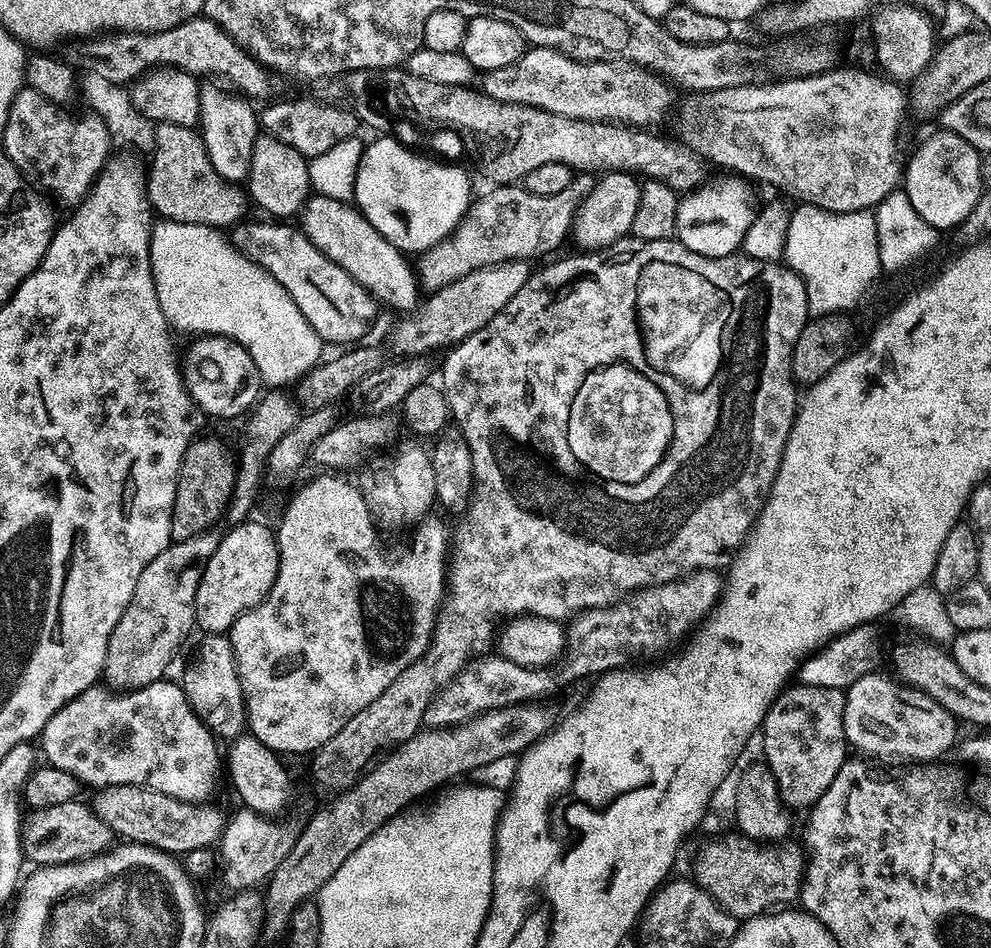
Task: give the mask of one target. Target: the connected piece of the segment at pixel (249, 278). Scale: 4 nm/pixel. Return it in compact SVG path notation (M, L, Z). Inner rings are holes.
M166 219L153 223L150 262L152 277L158 290L158 302L162 306L164 317L173 329L181 328L184 332L196 332L192 334L226 336L238 342L250 354L265 385L295 385L301 376L305 376L311 368L321 363L320 335L310 326L310 322L306 322L302 310L294 306L294 298L286 294L286 290L267 269L224 236L227 235L222 234L221 229L201 224L183 224Z

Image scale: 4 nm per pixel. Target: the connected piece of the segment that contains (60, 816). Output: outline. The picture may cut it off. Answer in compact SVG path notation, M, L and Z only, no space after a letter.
M77 798L70 802L62 802L58 806L33 808L23 817L20 825L20 848L24 852L25 861L36 866L50 864L69 864L74 860L87 860L90 856L98 856L113 843L114 834L94 813L83 799Z

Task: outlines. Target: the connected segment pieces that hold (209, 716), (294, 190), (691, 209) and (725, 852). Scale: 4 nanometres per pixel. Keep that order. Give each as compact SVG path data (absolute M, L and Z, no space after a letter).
M208 634L203 639L182 679L188 707L217 737L228 738L243 733L246 728L244 691L238 678L231 639L224 634Z
M267 134L257 135L250 158L246 191L251 203L256 204L272 218L292 218L299 213L310 195L308 160L286 142Z
M726 174L721 180L708 184L705 188L697 187L680 196L678 222L675 239L686 245L694 254L703 256L731 256L744 243L744 235L750 230L758 208L752 205L752 188L747 179Z
M741 834L734 836L720 836L717 840L708 840L696 852L696 861L692 864L691 879L697 886L710 896L722 909L743 922L749 916L762 916L766 912L788 906L791 900L795 901L800 894L800 885L804 883L806 867L806 852L799 843L761 842L751 840Z

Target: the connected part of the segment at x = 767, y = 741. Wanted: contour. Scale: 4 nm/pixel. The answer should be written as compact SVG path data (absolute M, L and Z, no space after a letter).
M797 683L797 688L793 686L785 687L784 691L777 696L773 704L768 708L768 712L764 715L764 722L762 725L762 736L764 732L764 755L763 759L766 761L770 771L773 772L774 778L777 780L777 790L780 792L781 805L792 808L811 809L822 798L822 794L826 794L826 790L830 786L830 782L834 782L834 774L838 774L838 770L844 764L844 761L849 759L850 745L846 738L846 730L844 729L844 692L838 688L827 688L826 686L808 685L804 683Z

